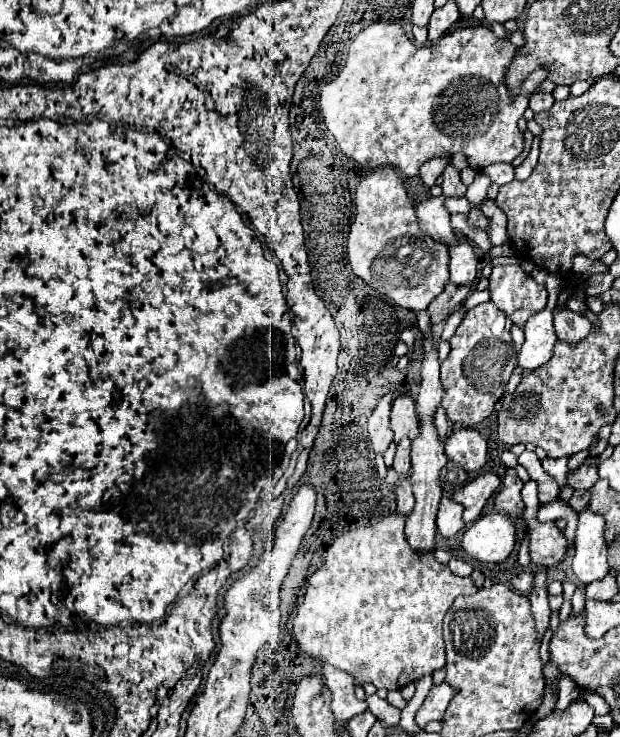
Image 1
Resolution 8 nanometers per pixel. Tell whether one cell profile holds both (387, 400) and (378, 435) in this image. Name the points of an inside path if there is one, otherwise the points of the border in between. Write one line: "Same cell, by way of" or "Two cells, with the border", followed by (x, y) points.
Same cell, by way of (383, 417)

